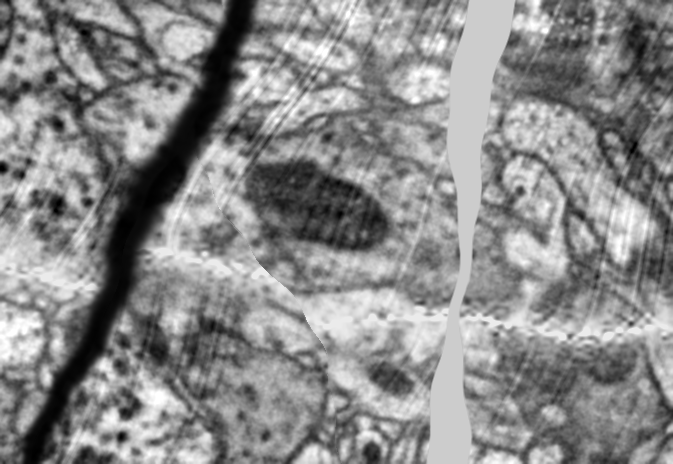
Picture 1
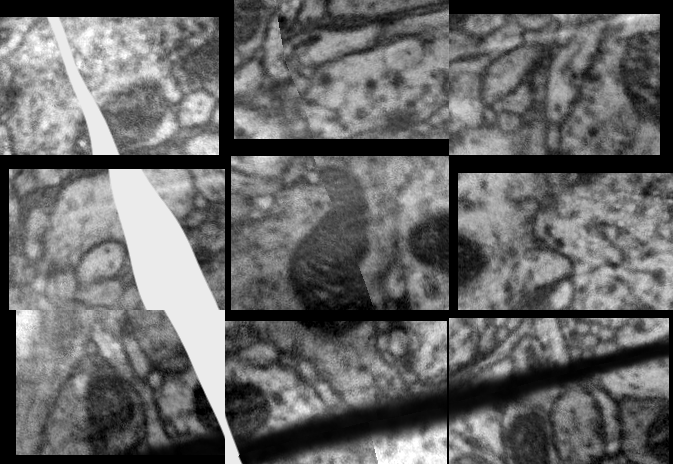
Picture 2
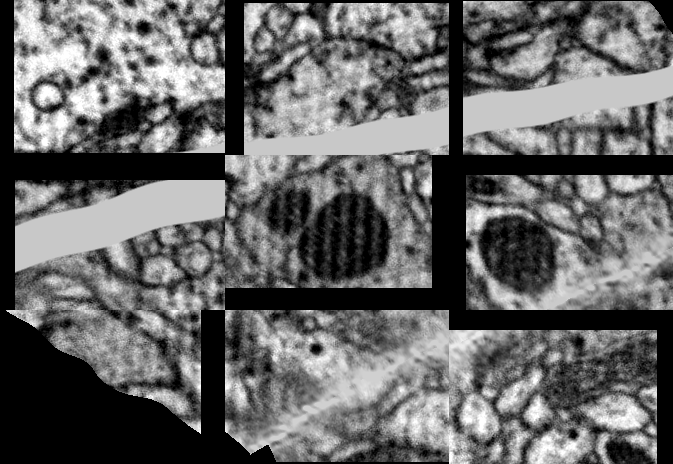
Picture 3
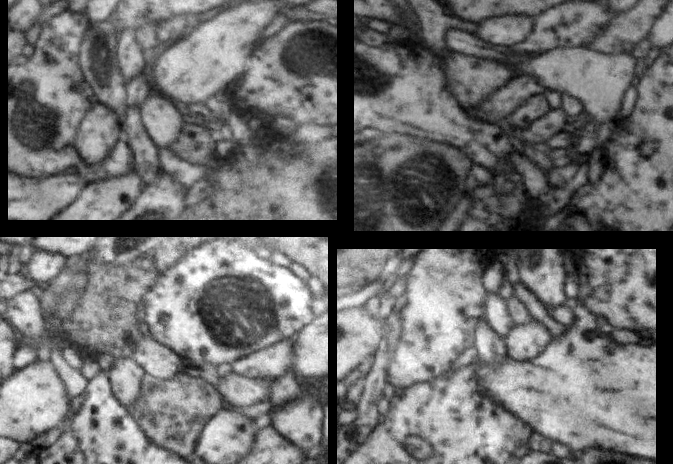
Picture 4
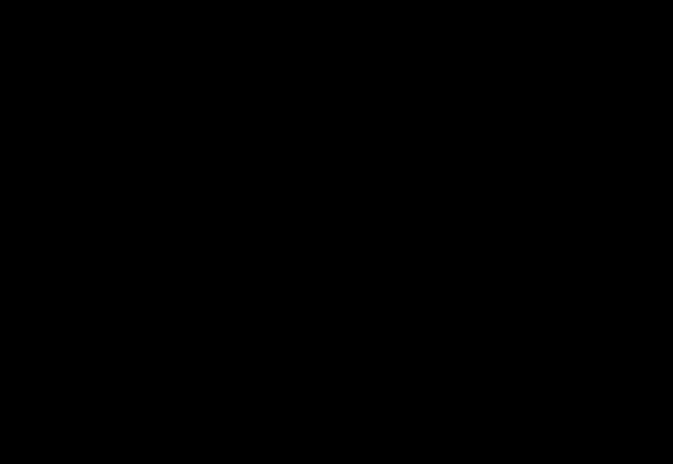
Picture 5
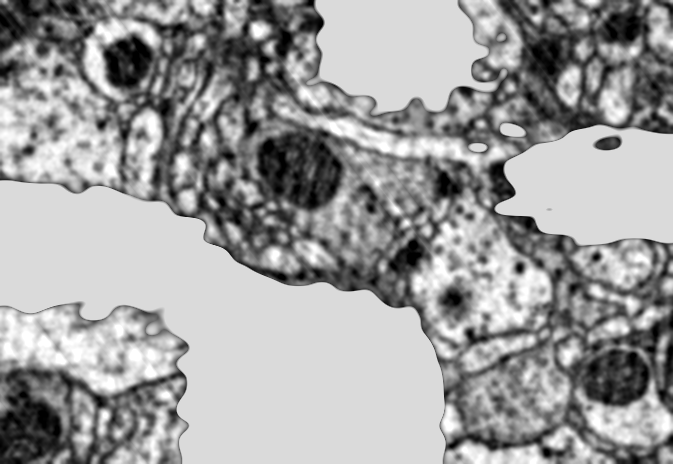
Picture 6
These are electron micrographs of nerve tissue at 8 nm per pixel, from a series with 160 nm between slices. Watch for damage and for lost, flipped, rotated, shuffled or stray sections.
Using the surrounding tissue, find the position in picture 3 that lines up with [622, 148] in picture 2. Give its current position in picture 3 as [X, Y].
[68, 78]

